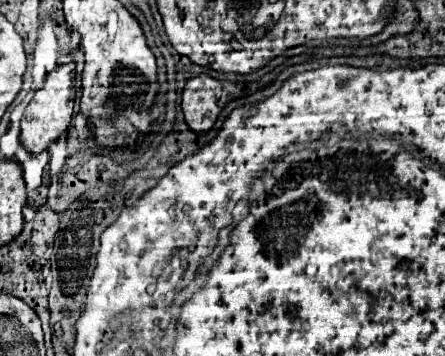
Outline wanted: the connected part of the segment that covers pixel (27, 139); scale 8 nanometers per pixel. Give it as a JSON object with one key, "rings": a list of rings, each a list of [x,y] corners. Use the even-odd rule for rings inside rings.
{"rings":[[[58,65],[50,75],[44,79],[44,87],[34,93],[32,101],[26,107],[26,113],[22,117],[22,131],[20,131],[20,143],[28,153],[42,153],[48,151],[52,143],[56,143],[68,129],[72,121],[72,107],[76,99],[76,65]]]}

